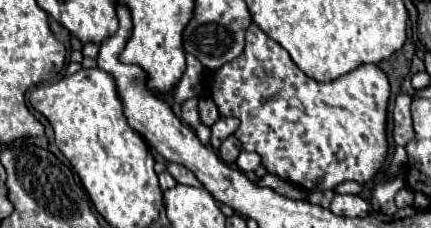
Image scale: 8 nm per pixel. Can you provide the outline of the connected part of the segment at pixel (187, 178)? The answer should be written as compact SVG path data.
M169 164L167 170L169 170L169 174L171 174L179 184L197 186L197 178L195 178L187 168L183 168L183 166L179 166L179 164Z

